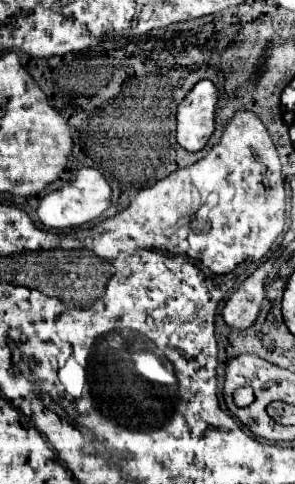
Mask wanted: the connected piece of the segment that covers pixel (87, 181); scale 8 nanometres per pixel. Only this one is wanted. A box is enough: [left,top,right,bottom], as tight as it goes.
[37,167,111,229]

